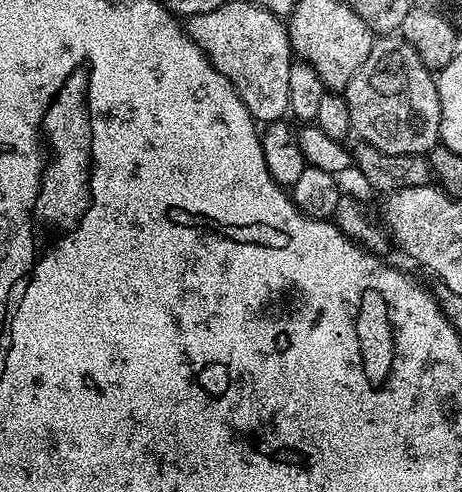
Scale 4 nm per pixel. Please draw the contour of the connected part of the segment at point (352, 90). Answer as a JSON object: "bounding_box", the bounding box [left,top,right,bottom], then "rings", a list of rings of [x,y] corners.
{"bounding_box":[345,36,441,156],"rings":[[[379,36],[372,41],[369,56],[365,64],[349,80],[345,97],[349,108],[351,129],[362,141],[368,142],[386,154],[405,156],[421,154],[426,156],[430,150],[440,145],[441,100],[435,83],[436,75],[427,69],[426,64],[417,56],[417,52],[401,36]]]}

